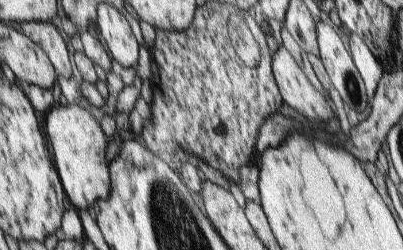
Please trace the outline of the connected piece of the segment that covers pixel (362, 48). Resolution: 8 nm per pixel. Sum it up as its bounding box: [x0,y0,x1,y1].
[349,34,383,101]

